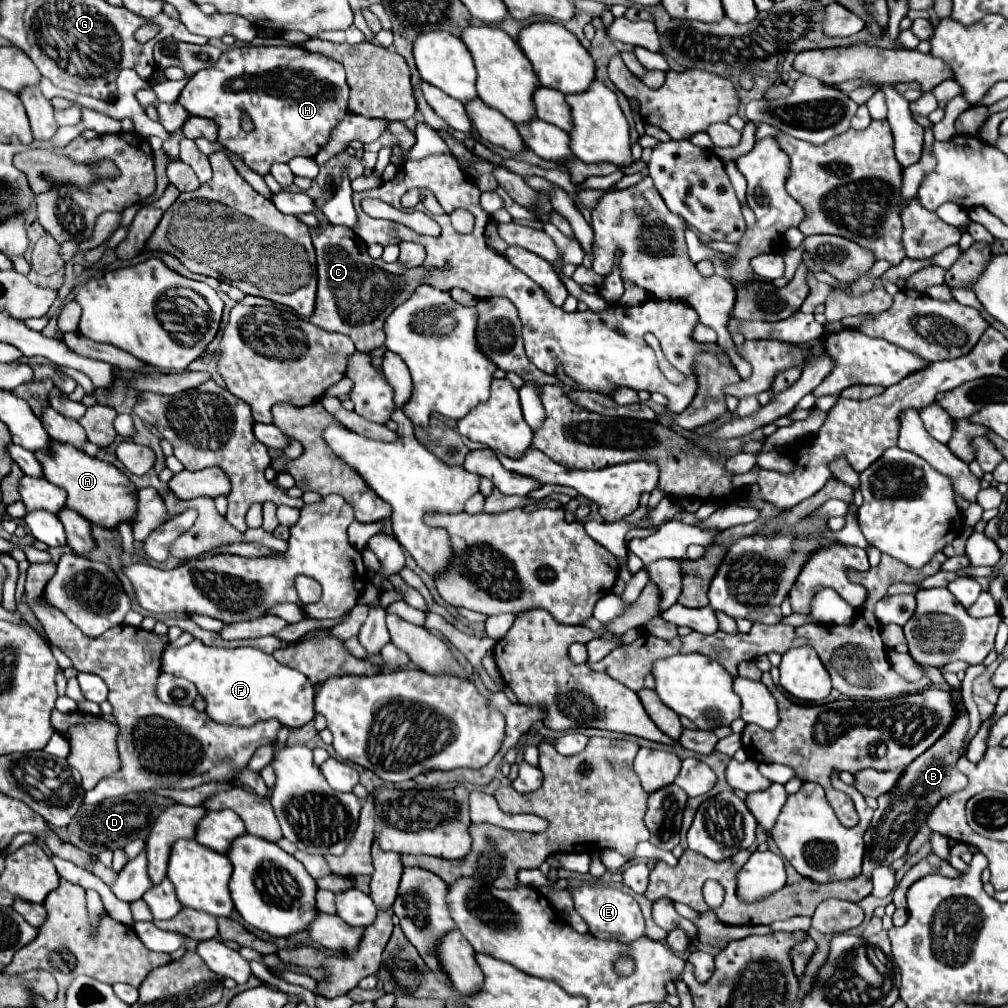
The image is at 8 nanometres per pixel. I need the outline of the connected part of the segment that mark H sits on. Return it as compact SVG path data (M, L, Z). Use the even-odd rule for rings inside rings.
M245 45L245 47L239 47L239 49L231 49L231 51L225 51L221 55L221 59L209 67L209 69L203 69L199 73L195 73L187 85L183 87L181 95L179 95L179 103L191 113L191 115L199 115L199 117L207 117L207 119L213 119L217 125L219 125L219 139L217 143L221 143L229 153L237 155L239 159L245 161L245 165L259 173L259 175L267 175L271 165L273 163L289 163L293 157L297 155L303 155L303 157L315 157L317 151L321 151L321 147L325 147L325 143L331 139L331 131L337 127L337 123L341 123L341 119L347 115L347 105L349 105L349 85L347 85L347 79L345 79L345 69L339 61L333 61L321 53L311 53L311 51L305 51L303 47L253 47L253 45ZM243 113L247 113L253 121L253 131L245 131L241 127L241 119L243 119Z

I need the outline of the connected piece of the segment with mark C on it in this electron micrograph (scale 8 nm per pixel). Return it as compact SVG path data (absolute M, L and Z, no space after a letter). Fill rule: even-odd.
M341 225L313 229L313 247L317 251L317 299L315 311L309 317L313 325L327 331L349 335L359 351L373 351L383 345L383 323L395 307L405 303L413 289L427 285L427 269L403 267L399 261L385 263L383 259L371 259L367 245L353 229Z

